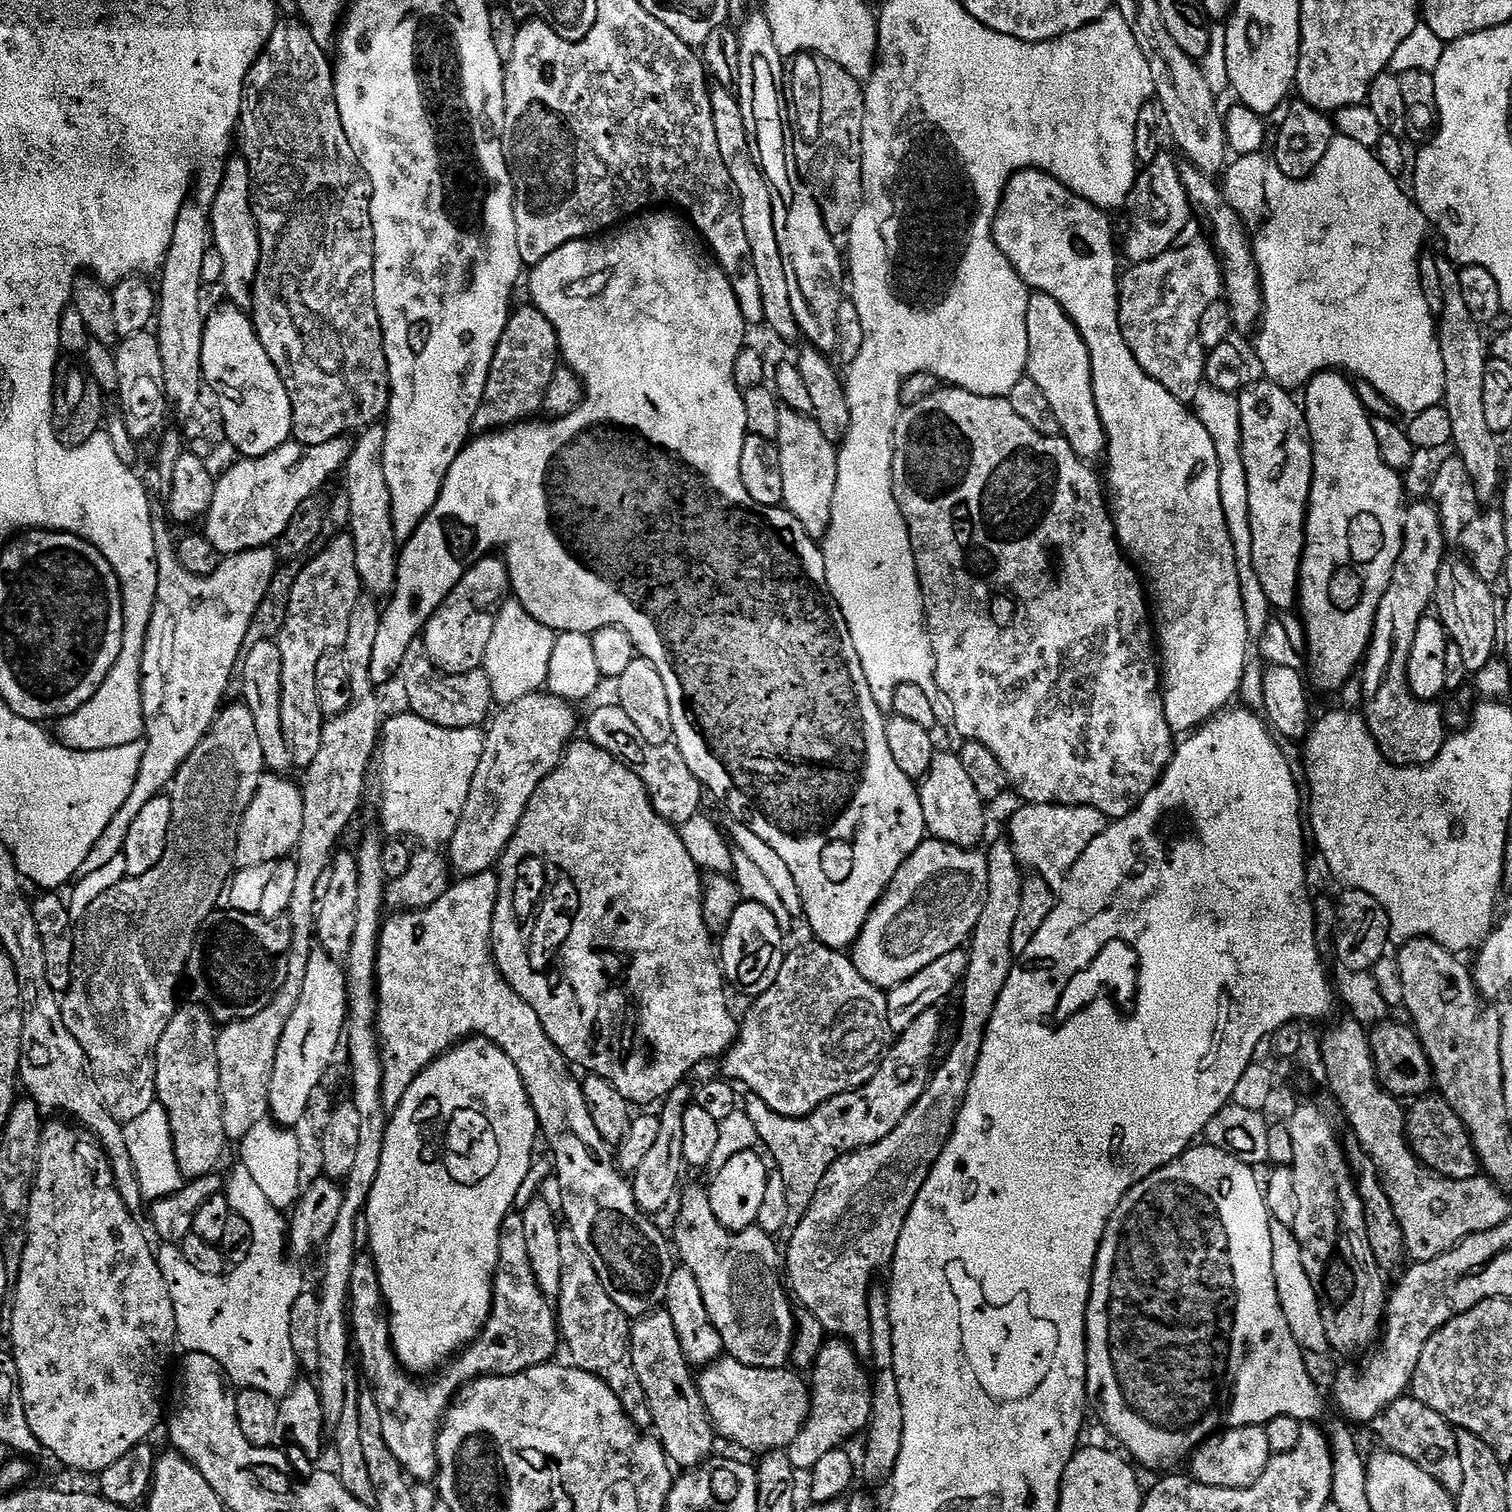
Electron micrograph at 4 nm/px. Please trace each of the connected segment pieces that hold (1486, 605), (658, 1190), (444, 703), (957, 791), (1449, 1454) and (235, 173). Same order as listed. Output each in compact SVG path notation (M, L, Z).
M1445 559L1444 565L1438 570L1434 608L1441 622L1444 623L1451 643L1458 646L1458 650L1462 654L1462 662L1466 662L1466 670L1469 674L1475 674L1481 672L1498 652L1498 600L1496 604L1495 598L1492 597L1493 589L1474 571L1467 559L1459 559Z
M682 1082L664 1097L658 1115L660 1124L657 1141L650 1146L645 1161L638 1166L638 1170L632 1174L631 1185L637 1207L648 1216L662 1211L675 1199L680 1185L680 1174L684 1170L684 1151L682 1150L682 1129L685 1121L685 1110L689 1108L694 1098L693 1087Z
M420 638L410 642L406 656L400 663L398 680L404 683L404 696L408 699L407 711L426 722L434 722L434 726L480 728L489 719L488 711L492 708L492 712L494 708L490 678L485 674L483 667L475 668L470 674L453 676L439 672L430 662L424 649L424 641Z
M937 751L930 770L919 781L918 791L922 802L924 827L929 837L944 840L959 848L975 849L984 836L984 808L986 801L978 798L974 781L966 774L959 755L955 751Z
M1401 1398L1383 1409L1379 1417L1380 1440L1387 1451L1402 1454L1402 1458L1410 1458L1430 1478L1434 1478L1450 1493L1462 1490L1462 1462L1458 1462L1458 1446L1456 1445L1456 1432L1444 1425L1442 1414L1430 1410L1415 1398Z
M243 155L236 157L228 164L224 172L224 181L212 200L210 208L210 240L214 245L214 252L220 255L220 276L224 279L224 288L228 291L227 299L237 308L247 309L252 302L252 283L256 280L256 270L260 261L260 231L252 213L252 175L248 169L248 162Z

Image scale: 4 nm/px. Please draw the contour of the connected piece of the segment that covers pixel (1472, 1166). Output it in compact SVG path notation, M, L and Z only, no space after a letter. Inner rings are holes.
M1425 1094L1407 1105L1404 1135L1408 1138L1408 1147L1420 1159L1420 1163L1440 1176L1461 1180L1474 1178L1481 1171L1480 1159L1476 1156L1462 1118L1458 1118L1458 1114L1454 1114L1454 1110L1439 1095Z

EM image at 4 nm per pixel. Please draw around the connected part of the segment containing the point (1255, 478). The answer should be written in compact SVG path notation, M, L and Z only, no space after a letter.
M1259 378L1247 385L1239 393L1240 413L1242 414L1242 462L1246 466L1246 486L1250 486L1250 534L1254 534L1254 571L1266 593L1266 598L1272 603L1273 609L1292 612L1298 604L1298 589L1300 586L1300 559L1304 556L1304 525L1308 519L1308 499L1312 489L1312 435L1308 429L1308 419L1299 399L1296 400L1289 389L1272 383L1267 378Z

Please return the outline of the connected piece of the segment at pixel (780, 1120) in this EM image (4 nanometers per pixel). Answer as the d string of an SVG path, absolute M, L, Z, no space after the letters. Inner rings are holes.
M936 1008L926 1010L922 1014L918 1014L918 1018L914 1018L914 1022L910 1022L910 1026L899 1033L900 1040L891 1045L887 1049L886 1055L881 1059L876 1073L868 1080L868 1083L860 1088L853 1088L850 1092L839 1092L834 1098L830 1098L822 1106L815 1108L809 1116L779 1116L774 1110L770 1110L770 1106L766 1106L766 1102L762 1102L762 1098L749 1095L748 1101L743 1101L743 1111L748 1113L750 1122L754 1124L756 1131L756 1139L761 1145L772 1151L771 1163L776 1163L775 1171L782 1178L782 1182L786 1186L786 1226L785 1233L792 1233L798 1226L798 1222L802 1222L802 1218L806 1214L806 1210L810 1206L810 1202L814 1202L814 1194L818 1190L818 1186L822 1182L822 1178L826 1174L826 1170L830 1170L830 1166L840 1157L847 1156L849 1152L855 1152L857 1148L864 1148L867 1144L877 1144L882 1138L886 1138L886 1134L890 1134L890 1130L894 1130L894 1126L898 1126L898 1122L902 1122L902 1118L914 1106L914 1102L918 1102L918 1098L926 1090L929 1079L934 1071L934 1059L932 1055L936 1052L936 1043L940 1040L940 1016Z

